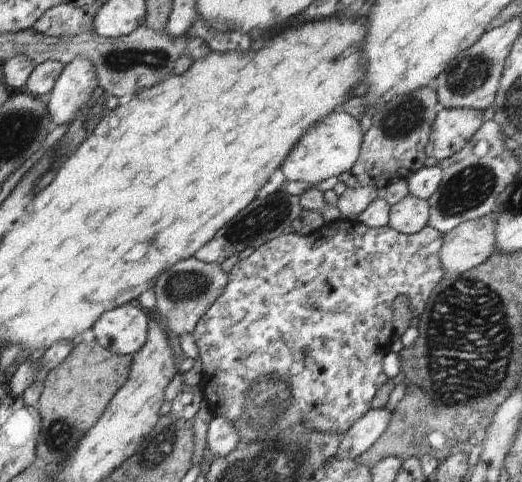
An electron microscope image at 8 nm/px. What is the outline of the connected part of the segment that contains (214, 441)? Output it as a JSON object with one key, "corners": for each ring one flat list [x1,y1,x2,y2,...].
{"corners":[[222,416,213,417,208,424,207,444,215,458,224,458,241,445,238,430]]}

